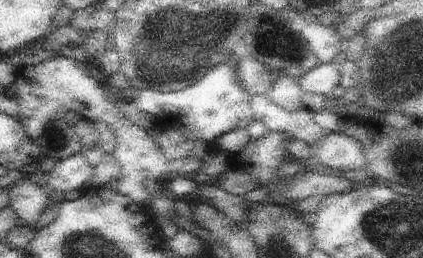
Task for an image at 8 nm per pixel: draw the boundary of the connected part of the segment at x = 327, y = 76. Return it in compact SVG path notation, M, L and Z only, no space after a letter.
M335 62L320 63L299 80L299 85L304 92L308 91L327 97L336 86L340 85L343 72L343 67Z

